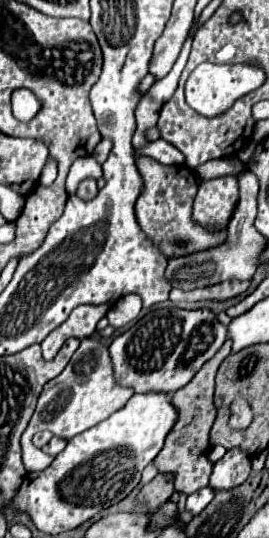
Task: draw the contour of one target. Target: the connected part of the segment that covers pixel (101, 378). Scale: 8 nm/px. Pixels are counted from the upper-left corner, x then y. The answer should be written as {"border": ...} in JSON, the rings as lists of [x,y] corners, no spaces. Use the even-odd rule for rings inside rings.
{"border":[[[84,338],[80,342],[80,348],[70,358],[68,366],[62,370],[62,374],[58,374],[54,380],[44,384],[38,396],[36,410],[30,418],[28,430],[50,430],[54,436],[70,440],[76,434],[112,416],[130,400],[130,396],[132,396],[132,390],[116,386],[112,378],[108,348],[100,340]]]}

